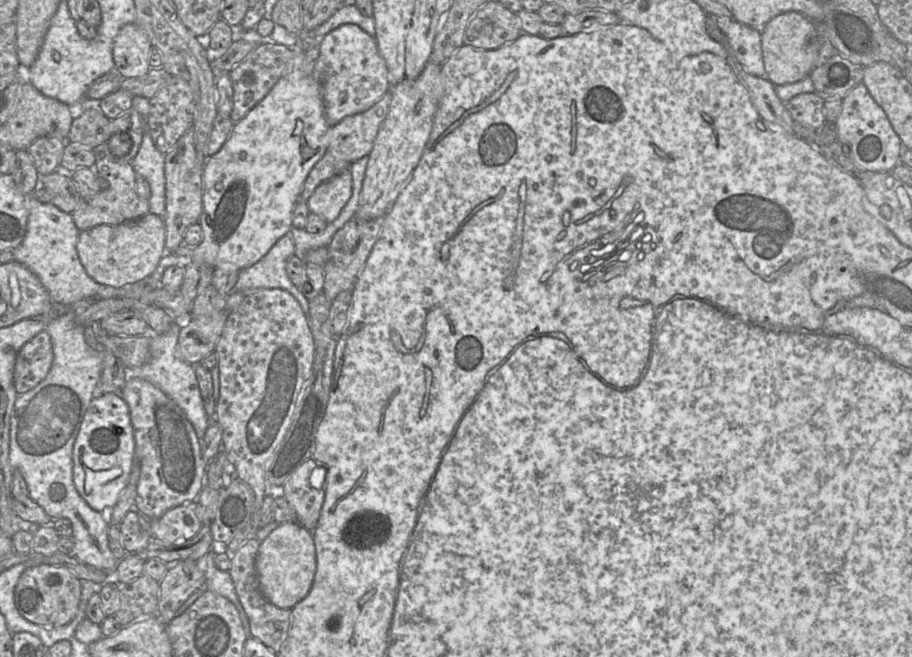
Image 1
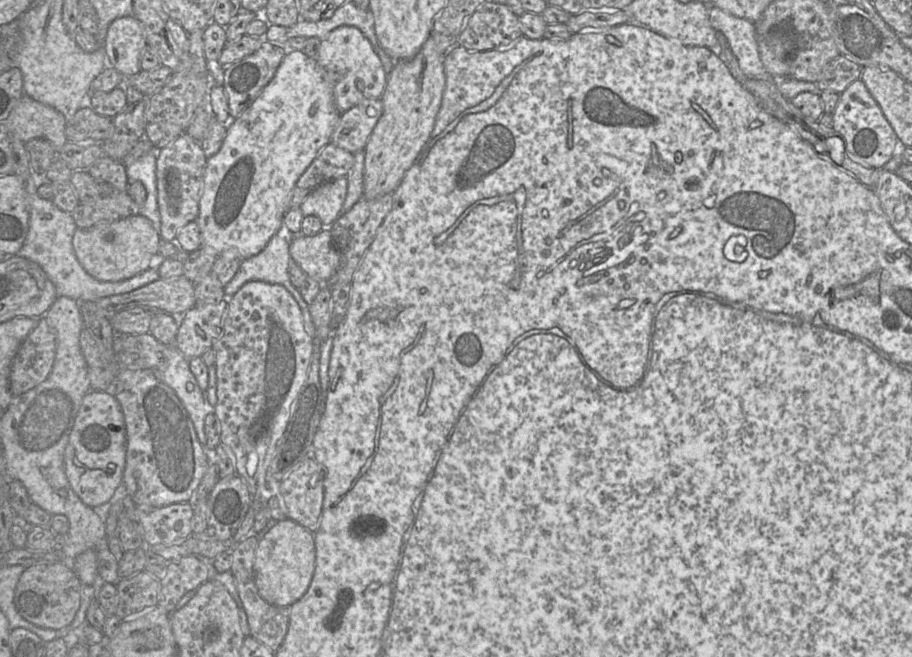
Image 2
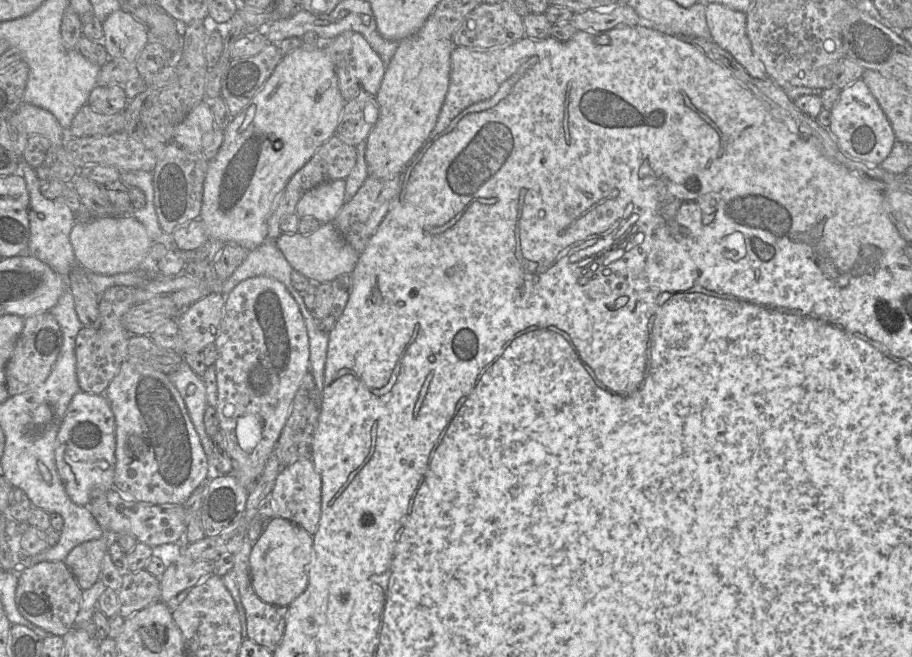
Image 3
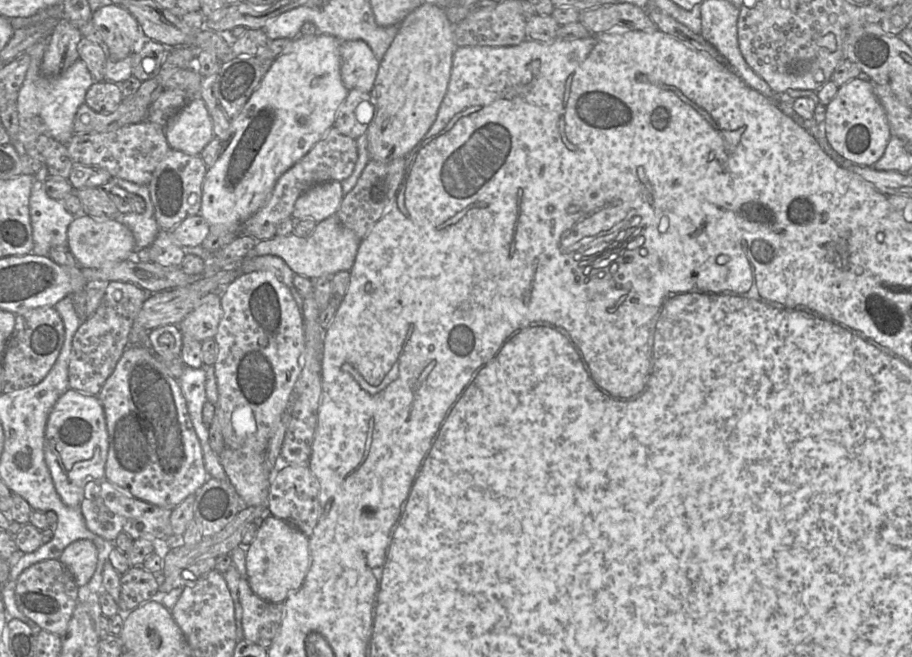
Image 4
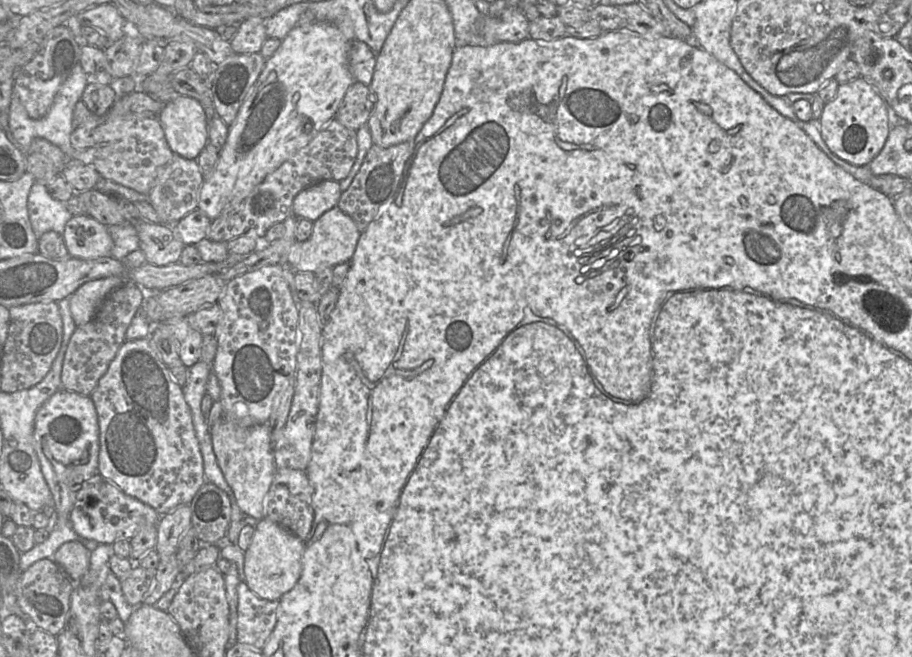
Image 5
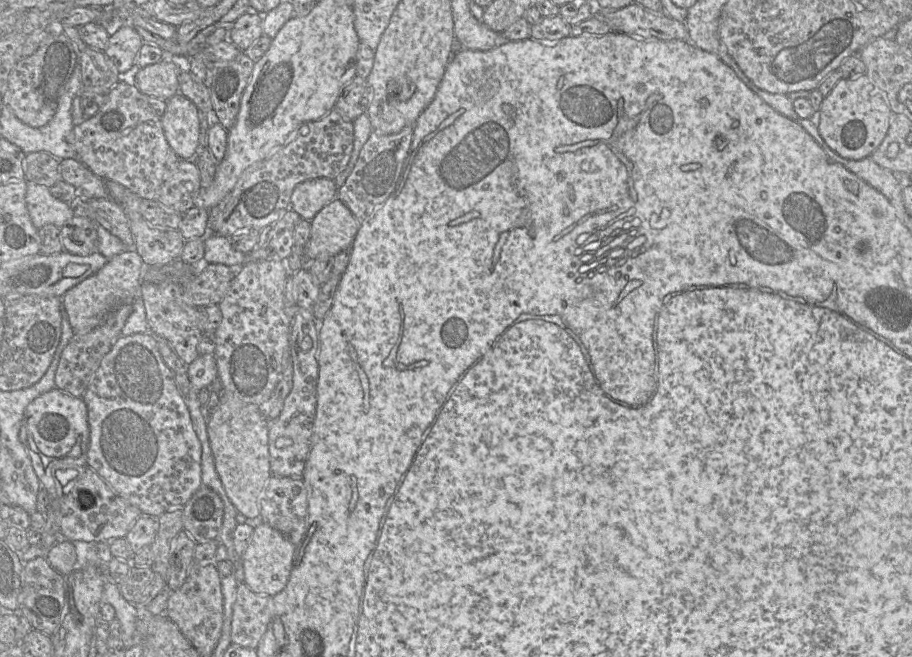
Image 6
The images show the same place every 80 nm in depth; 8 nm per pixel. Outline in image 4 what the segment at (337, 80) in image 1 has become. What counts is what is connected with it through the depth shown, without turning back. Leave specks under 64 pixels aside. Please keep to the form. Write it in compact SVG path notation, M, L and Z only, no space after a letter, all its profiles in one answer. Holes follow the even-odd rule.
M363 40L341 41L340 60L340 73L345 87L369 93L380 65L370 46Z

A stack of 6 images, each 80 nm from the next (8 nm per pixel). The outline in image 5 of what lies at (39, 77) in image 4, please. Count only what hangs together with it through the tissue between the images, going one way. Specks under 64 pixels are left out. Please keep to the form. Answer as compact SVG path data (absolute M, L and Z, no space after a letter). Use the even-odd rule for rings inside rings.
M79 62L74 66L68 78L61 85L47 114L40 119L30 118L18 96L12 94L8 113L8 127L14 144L27 154L31 141L34 138L44 138L58 146L68 158L72 159L70 135L73 130L73 110L77 101L82 99L81 97L87 84L85 73Z

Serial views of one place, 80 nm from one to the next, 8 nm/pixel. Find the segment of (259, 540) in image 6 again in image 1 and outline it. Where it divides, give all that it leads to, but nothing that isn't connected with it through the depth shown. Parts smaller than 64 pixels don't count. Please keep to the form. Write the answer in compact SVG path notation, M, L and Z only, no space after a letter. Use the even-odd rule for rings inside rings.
M298 522L280 523L260 543L256 557L256 571L262 593L273 605L292 609L308 595L314 581L316 564L313 532Z

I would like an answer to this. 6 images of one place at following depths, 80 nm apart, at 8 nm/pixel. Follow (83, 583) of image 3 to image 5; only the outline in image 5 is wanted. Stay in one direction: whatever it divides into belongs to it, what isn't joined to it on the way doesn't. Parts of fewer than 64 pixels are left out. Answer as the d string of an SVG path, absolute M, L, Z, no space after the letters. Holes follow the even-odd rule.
M78 541L62 544L53 560L66 572L73 582L80 582L90 568L91 552Z

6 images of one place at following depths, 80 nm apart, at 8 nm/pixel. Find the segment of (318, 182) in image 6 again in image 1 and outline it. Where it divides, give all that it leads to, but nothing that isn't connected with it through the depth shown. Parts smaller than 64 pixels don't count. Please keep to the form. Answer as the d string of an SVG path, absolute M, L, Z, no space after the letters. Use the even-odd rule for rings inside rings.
M348 169L333 178L321 183L307 199L306 203L310 212L317 214L327 224L333 222L347 204L352 192L351 173Z

